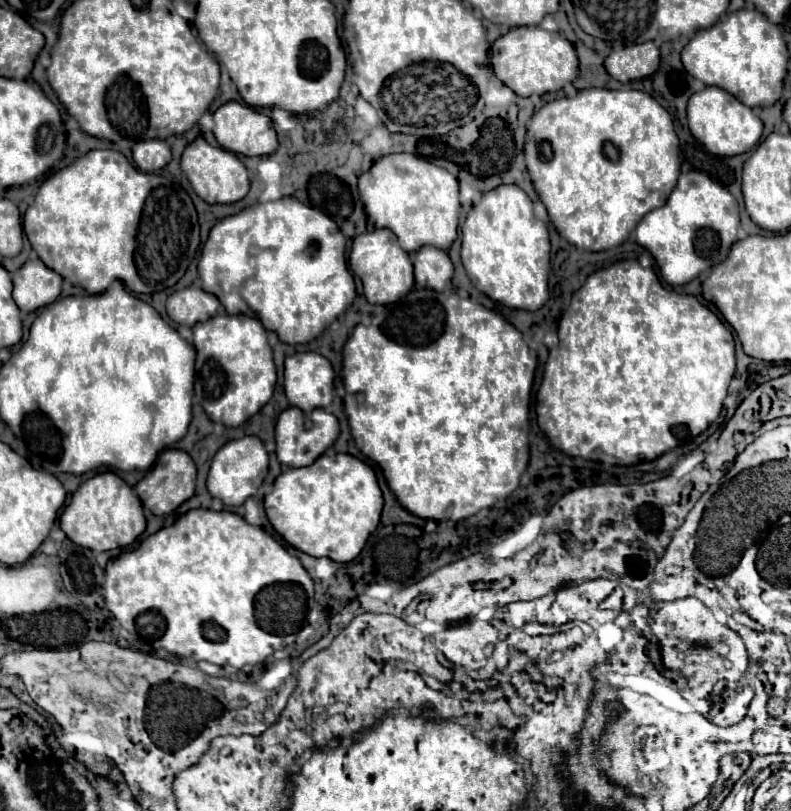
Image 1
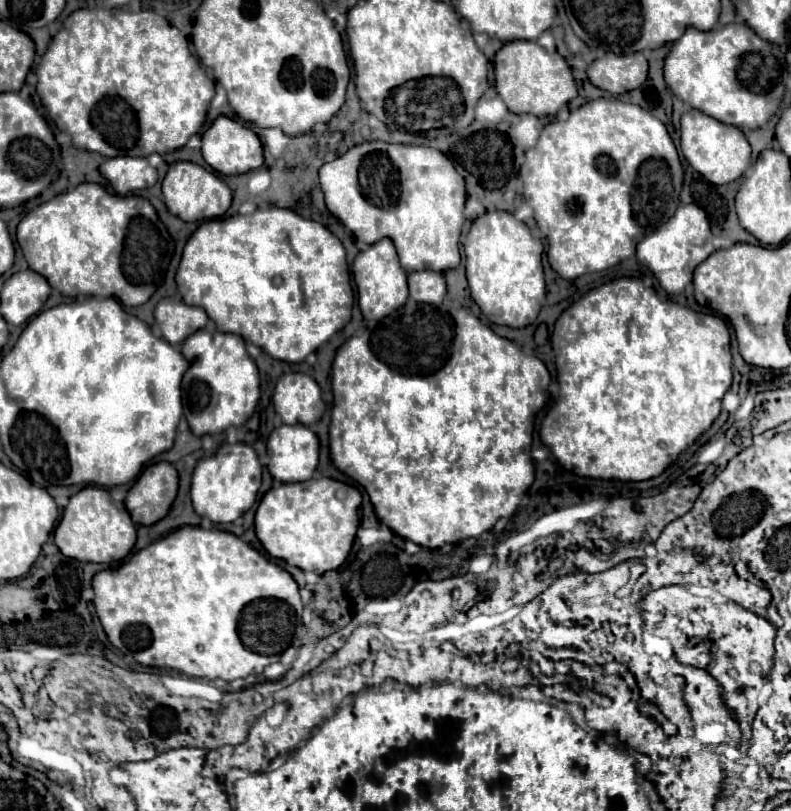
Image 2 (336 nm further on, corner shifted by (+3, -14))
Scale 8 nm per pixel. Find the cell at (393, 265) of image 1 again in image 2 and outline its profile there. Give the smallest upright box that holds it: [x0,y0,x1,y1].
[353,239,409,319]

